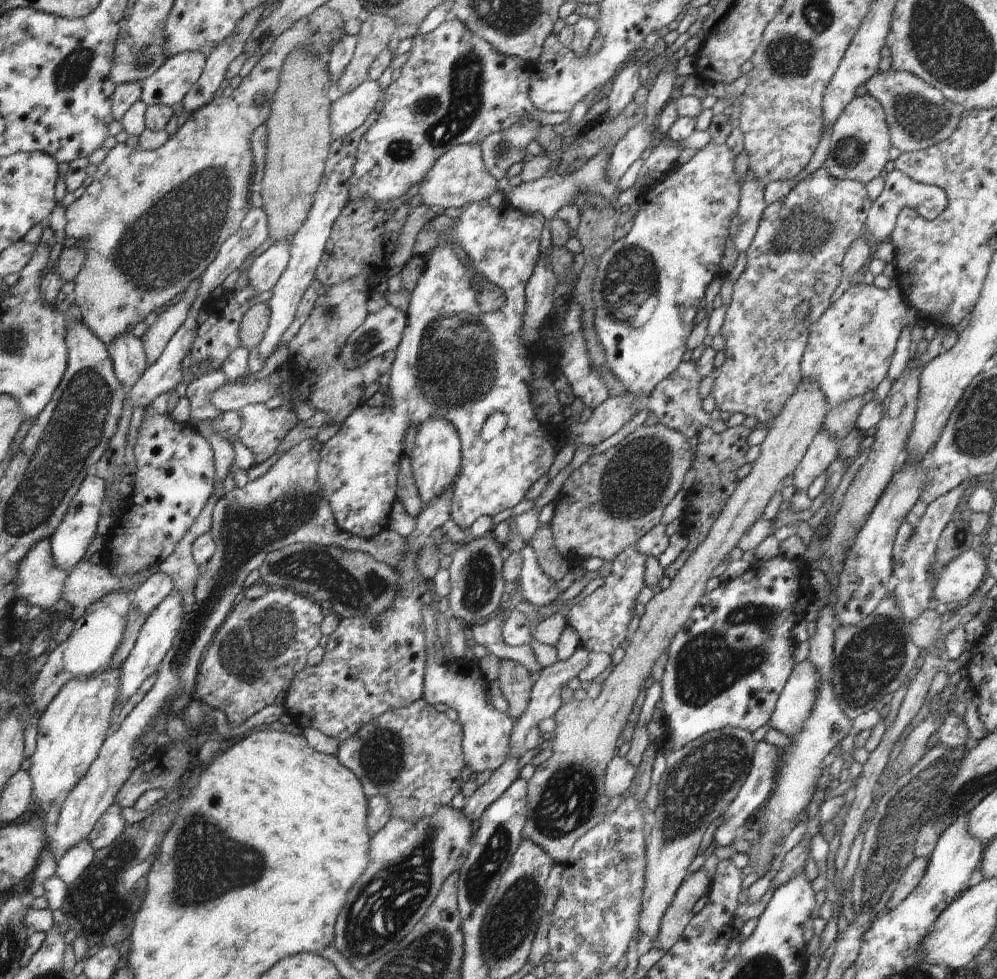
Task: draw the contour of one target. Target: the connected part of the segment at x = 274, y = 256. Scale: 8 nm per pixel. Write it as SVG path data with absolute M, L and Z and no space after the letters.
M287 241L274 243L249 266L247 284L255 288L257 294L272 290L280 280L289 263L289 246Z

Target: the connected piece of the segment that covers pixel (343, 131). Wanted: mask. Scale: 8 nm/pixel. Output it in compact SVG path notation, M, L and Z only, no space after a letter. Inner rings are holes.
M368 80L333 101L329 116L332 140L342 138L362 126L382 98L383 90L378 81Z

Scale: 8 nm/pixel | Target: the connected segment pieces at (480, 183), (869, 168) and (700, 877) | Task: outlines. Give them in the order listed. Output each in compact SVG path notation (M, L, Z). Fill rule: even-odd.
M463 144L455 146L445 152L434 166L426 173L421 180L419 194L422 196L422 203L428 206L440 206L450 208L462 207L464 204L476 202L488 198L498 188L497 180L486 170L481 157L481 146L476 144Z
M869 93L855 96L840 113L833 127L822 168L834 178L862 184L880 177L880 172L889 160L888 150L892 146L883 106Z
M703 866L684 880L660 921L660 930L654 940L654 947L667 951L680 940L684 929L694 916L692 907L707 893L711 880Z

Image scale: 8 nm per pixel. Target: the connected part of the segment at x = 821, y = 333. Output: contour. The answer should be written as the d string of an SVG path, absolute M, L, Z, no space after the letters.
M898 283L886 289L874 285L852 285L810 325L800 368L804 379L814 379L824 392L830 408L849 398L862 396L887 377L890 360L905 326L912 323L932 324L923 321L920 314L906 299Z

